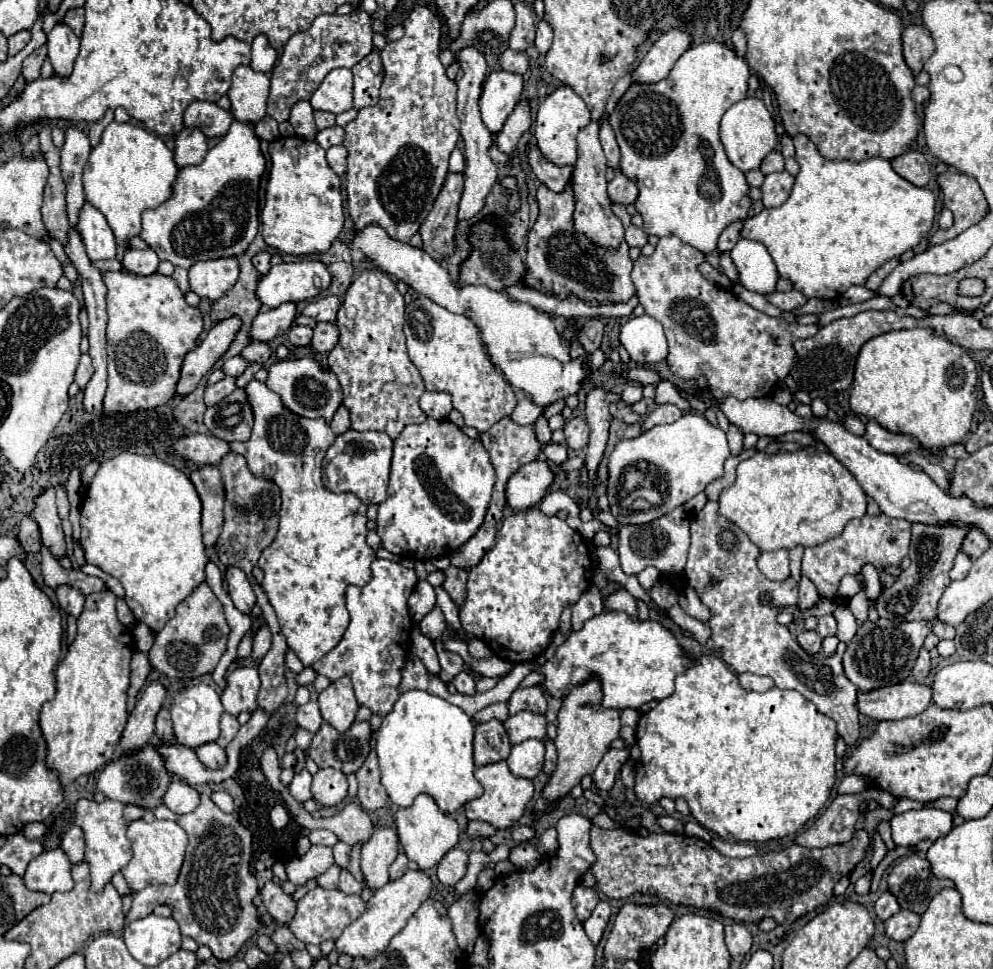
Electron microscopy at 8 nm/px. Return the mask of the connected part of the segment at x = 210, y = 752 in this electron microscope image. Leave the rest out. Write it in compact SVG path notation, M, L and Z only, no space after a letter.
M209 742L209 744L199 746L199 748L195 750L195 754L197 754L197 758L199 758L207 768L211 768L211 770L215 770L215 768L219 768L219 766L225 766L225 762L227 762L225 750L219 748L215 742Z

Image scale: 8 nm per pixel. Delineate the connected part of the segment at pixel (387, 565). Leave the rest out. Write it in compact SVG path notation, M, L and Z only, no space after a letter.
M375 560L371 564L371 580L359 588L347 588L347 610L351 616L349 628L341 642L313 664L317 674L327 676L331 682L347 676L353 682L355 696L359 706L369 708L377 716L387 716L393 710L393 704L399 698L401 670L405 668L405 642L407 630L401 628L401 608L407 606L407 598L415 588L417 576L413 570L393 562L393 560Z

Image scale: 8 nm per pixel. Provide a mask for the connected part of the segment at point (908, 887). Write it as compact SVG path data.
M911 854L909 858L895 864L889 872L889 892L895 894L901 908L911 910L915 914L923 914L931 902L931 898L943 890L953 888L951 880L937 878L931 872L931 866L925 858Z

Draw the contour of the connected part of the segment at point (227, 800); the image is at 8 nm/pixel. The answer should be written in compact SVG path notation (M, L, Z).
M213 792L211 800L223 810L223 812L233 812L233 798L227 792Z

